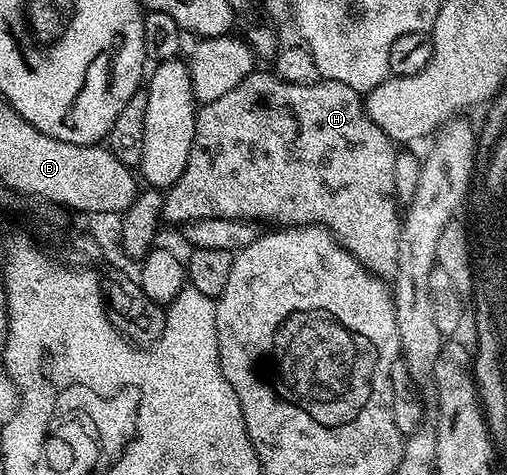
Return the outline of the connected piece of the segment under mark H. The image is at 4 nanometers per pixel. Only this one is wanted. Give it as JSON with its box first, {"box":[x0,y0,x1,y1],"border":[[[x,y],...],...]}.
{"box":[161,69,403,277],"border":[[[254,69],[251,74],[231,93],[223,93],[215,101],[204,104],[198,110],[195,121],[195,141],[191,145],[191,157],[187,157],[187,169],[183,169],[183,177],[175,181],[175,185],[164,192],[161,215],[169,223],[184,225],[190,220],[206,219],[207,217],[223,217],[227,219],[252,219],[262,225],[283,227],[326,227],[337,238],[341,246],[346,247],[354,257],[378,277],[392,277],[399,265],[399,233],[403,222],[399,210],[397,190],[395,189],[395,161],[399,154],[393,140],[375,125],[375,121],[365,112],[365,101],[362,92],[351,89],[351,85],[343,85],[339,81],[321,79],[311,85],[295,85],[284,83],[275,73],[269,75],[261,69]]]}

